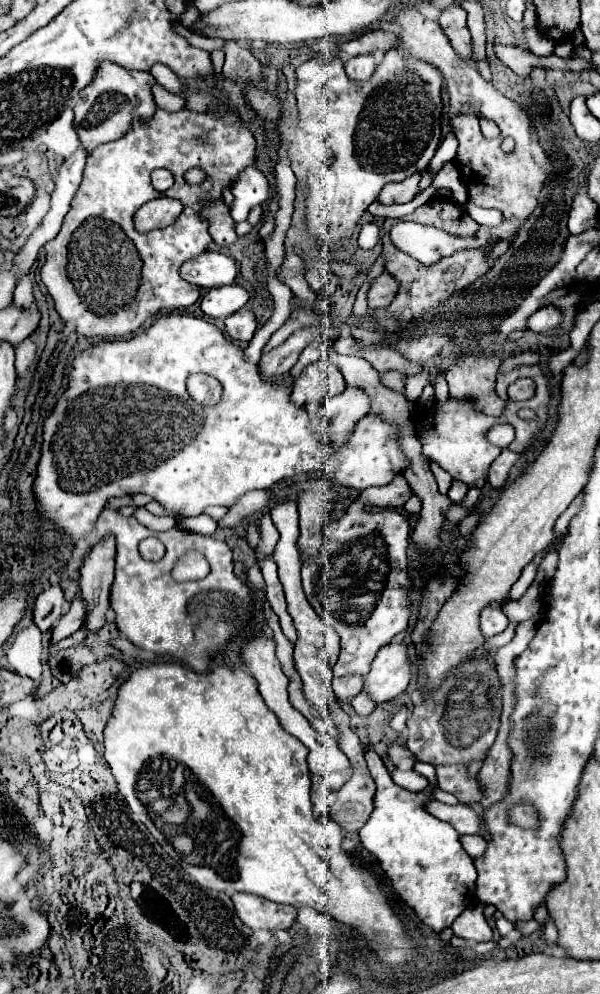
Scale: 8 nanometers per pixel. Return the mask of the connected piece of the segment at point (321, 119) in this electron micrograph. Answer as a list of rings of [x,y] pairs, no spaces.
[[[389,50],[365,84],[345,76],[339,56],[319,56],[297,68],[297,108],[301,120],[319,122],[327,132],[333,164],[325,172],[307,170],[307,232],[331,248],[345,244],[361,216],[389,182],[423,172],[441,142],[441,72],[423,60]]]

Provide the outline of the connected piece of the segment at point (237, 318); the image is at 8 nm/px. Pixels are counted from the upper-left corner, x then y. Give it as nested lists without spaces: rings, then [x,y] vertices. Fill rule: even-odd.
[[[241,308],[239,312],[227,316],[225,320],[225,328],[227,334],[233,340],[241,340],[241,342],[249,342],[257,330],[257,320],[255,314],[249,308]]]

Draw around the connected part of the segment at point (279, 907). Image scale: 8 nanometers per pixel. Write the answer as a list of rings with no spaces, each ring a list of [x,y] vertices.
[[[233,894],[231,896],[235,904],[237,916],[249,926],[249,928],[263,928],[263,930],[287,930],[295,922],[295,906],[269,902],[265,898],[259,898],[255,894]]]

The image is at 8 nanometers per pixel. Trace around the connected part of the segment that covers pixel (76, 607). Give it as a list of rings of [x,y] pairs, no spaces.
[[[77,596],[69,608],[69,612],[59,620],[59,624],[53,626],[51,630],[51,644],[57,644],[59,640],[63,638],[69,638],[71,634],[75,634],[81,626],[83,626],[83,620],[85,620],[85,610],[83,610],[83,602],[81,598]]]

